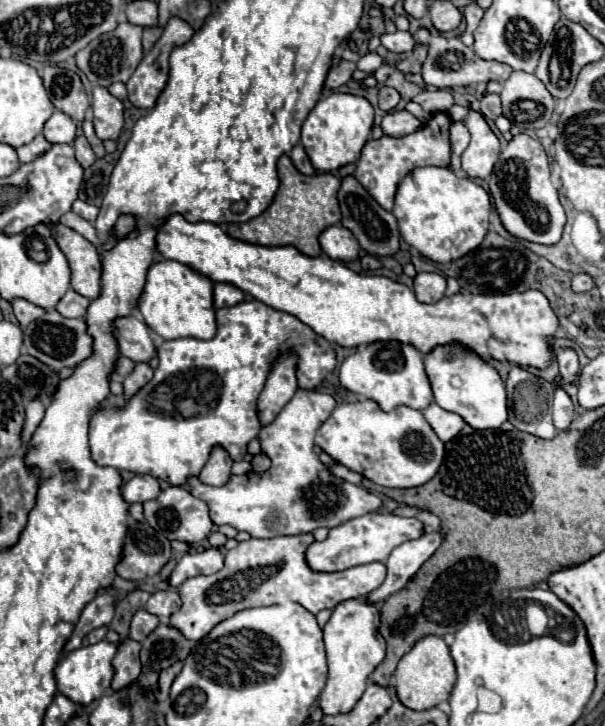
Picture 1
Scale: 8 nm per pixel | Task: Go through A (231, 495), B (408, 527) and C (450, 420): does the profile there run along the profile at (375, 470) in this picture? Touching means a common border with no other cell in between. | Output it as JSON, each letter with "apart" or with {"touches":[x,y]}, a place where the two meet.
{"A":{"touches":[321,425]},"B":"apart","C":{"touches":[432,427]}}

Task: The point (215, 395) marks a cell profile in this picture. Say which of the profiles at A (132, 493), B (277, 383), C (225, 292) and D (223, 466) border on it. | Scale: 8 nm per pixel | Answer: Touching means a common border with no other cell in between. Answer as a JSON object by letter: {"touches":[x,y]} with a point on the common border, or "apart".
{"A":{"touches":[150,474]},"B":{"touches":[267,378]},"C":{"touches":[230,305]},"D":{"touches":[209,455]}}

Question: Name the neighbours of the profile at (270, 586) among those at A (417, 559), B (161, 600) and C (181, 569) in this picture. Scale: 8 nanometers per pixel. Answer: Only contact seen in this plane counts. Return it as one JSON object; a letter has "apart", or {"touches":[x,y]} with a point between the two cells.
{"A":{"touches":[381,582]},"B":{"touches":[179,608]},"C":{"touches":[206,574]}}

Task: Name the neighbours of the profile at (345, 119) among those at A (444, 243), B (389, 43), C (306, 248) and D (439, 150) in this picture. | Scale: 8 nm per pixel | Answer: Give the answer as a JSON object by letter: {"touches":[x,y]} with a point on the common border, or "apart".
{"A":"apart","B":"apart","C":{"touches":[326,172]},"D":{"touches":[361,149]}}

